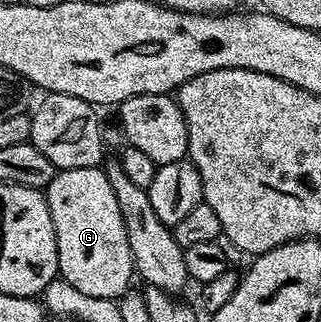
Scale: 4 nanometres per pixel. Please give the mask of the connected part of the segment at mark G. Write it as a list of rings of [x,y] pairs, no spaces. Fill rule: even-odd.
[[[100,166],[57,170],[46,188],[46,197],[58,244],[59,277],[86,296],[116,300],[127,294],[134,279],[130,240],[107,173]]]

